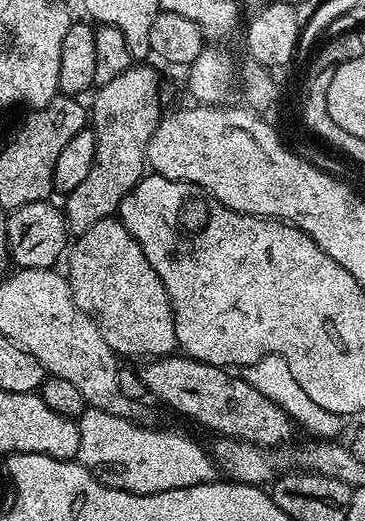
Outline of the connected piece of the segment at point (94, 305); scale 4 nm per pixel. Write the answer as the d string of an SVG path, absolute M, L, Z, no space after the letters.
M117 218L109 220L101 220L96 222L96 226L92 226L80 237L73 241L72 247L68 252L68 260L70 256L70 272L68 271L68 279L71 288L72 298L75 300L76 306L84 311L98 324L100 334L104 334L104 342L108 342L108 346L119 357L125 356L146 356L142 358L157 358L160 356L171 355L178 348L178 339L176 338L176 326L174 325L174 311L170 305L168 298L168 290L164 286L164 282L160 278L160 274L156 274L156 270L148 262L148 258L144 254L144 250L140 250L140 246L136 242L136 238L132 238L132 234L125 228L122 221Z

